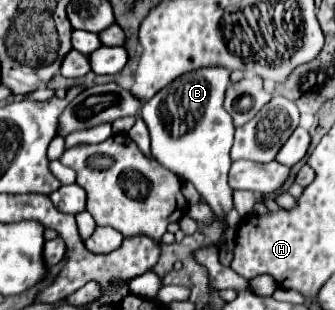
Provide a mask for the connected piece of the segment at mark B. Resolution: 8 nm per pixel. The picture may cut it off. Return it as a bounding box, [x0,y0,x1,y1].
[142,67,234,221]

